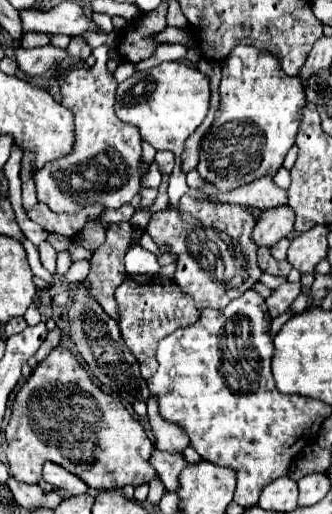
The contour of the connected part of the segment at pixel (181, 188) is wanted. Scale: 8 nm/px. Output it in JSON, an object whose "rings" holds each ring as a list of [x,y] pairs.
{"rings":[[[168,61],[148,71],[136,71],[130,79],[122,81],[116,89],[114,109],[118,119],[134,125],[140,131],[140,139],[150,143],[154,149],[174,153],[176,165],[168,187],[172,207],[180,205],[182,195],[194,195],[194,191],[186,185],[182,173],[182,153],[184,153],[184,141],[196,131],[196,127],[206,117],[210,107],[208,101],[210,101],[208,77],[202,75],[196,67],[178,61]]]}

